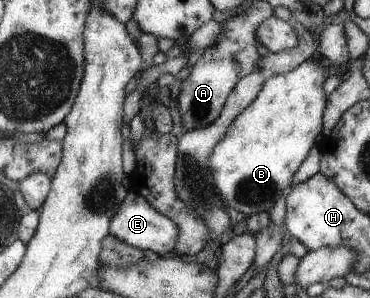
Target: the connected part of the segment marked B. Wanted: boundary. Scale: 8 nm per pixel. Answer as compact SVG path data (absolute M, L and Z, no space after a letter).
M305 60L291 71L282 74L269 74L263 82L257 97L247 105L230 126L226 134L214 145L209 157L209 165L213 172L216 190L223 196L227 207L241 211L246 217L251 213L269 212L283 189L291 183L293 173L297 171L299 163L305 159L307 151L313 147L317 133L321 129L321 115L324 114L323 105L323 67L315 61Z

